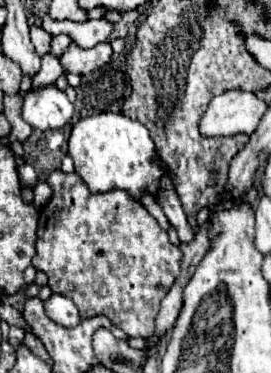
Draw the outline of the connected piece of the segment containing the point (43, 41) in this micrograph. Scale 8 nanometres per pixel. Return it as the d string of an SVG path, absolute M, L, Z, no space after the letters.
M40 30L40 32L30 32L30 36L32 36L32 44L34 44L34 48L36 48L36 52L38 52L38 56L44 56L44 54L48 54L48 44L50 44L50 40L52 40L52 36L48 34L48 32L44 32L44 30Z

